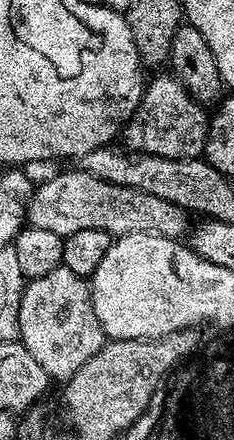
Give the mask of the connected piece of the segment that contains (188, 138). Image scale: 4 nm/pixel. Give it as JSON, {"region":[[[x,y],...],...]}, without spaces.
{"region":[[[175,75],[156,77],[144,86],[144,97],[136,113],[122,130],[124,141],[133,154],[162,156],[172,160],[190,160],[203,154],[208,138],[209,114],[205,106],[194,100]]]}

